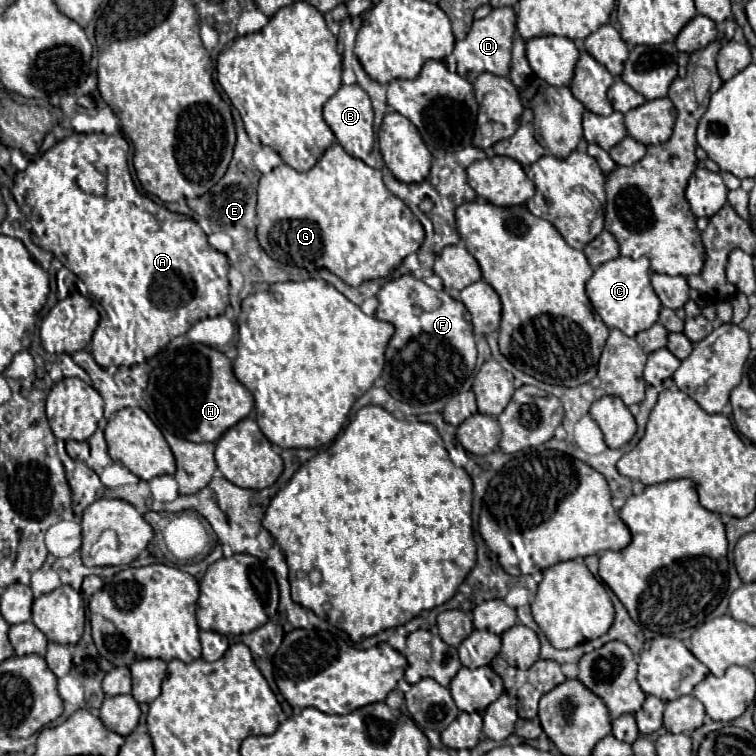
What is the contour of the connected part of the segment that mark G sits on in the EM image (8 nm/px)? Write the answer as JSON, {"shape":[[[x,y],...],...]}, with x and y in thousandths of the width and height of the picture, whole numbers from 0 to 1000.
{"shape":[[[364,139],[364,144],[358,144],[358,155],[348,160],[348,171],[327,179],[364,197],[380,216],[372,216],[356,231],[345,231],[340,247],[340,316],[358,343],[377,351],[401,353],[406,358],[435,356],[459,377],[475,380],[480,372],[512,366],[541,335],[549,335],[557,327],[562,313],[560,298],[544,276],[509,247],[505,228],[483,218],[478,210],[459,205],[451,192],[438,192],[443,184],[417,194],[411,176],[406,176],[406,165],[401,165],[401,160],[390,160],[390,149],[385,149],[385,144]]]}

